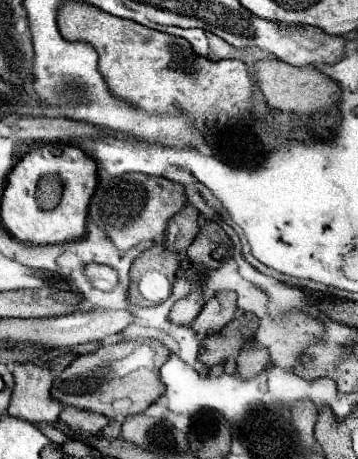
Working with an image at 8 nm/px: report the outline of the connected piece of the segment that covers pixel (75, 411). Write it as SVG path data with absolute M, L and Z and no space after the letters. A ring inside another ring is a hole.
M64 407L60 413L60 421L66 423L76 433L88 433L88 435L100 435L100 431L108 425L108 417L102 413L78 409L78 407Z

